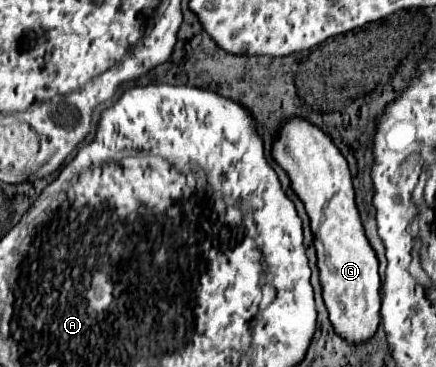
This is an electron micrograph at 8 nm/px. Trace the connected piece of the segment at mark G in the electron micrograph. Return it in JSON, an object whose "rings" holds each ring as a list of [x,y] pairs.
{"rings":[[[289,120],[289,124],[281,128],[281,134],[273,144],[273,158],[287,172],[293,192],[305,204],[311,220],[323,302],[333,330],[349,344],[363,346],[379,328],[381,278],[377,272],[379,262],[375,250],[371,248],[359,220],[347,160],[329,136],[319,128],[313,128],[313,124],[305,124],[305,120]]]}

